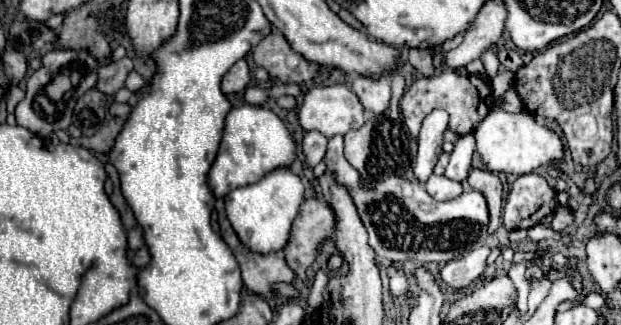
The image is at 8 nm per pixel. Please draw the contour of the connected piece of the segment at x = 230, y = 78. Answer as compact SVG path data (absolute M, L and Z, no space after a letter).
M245 58L237 60L229 72L223 76L221 80L221 90L225 94L233 94L233 92L243 92L249 84L249 66L245 62Z

